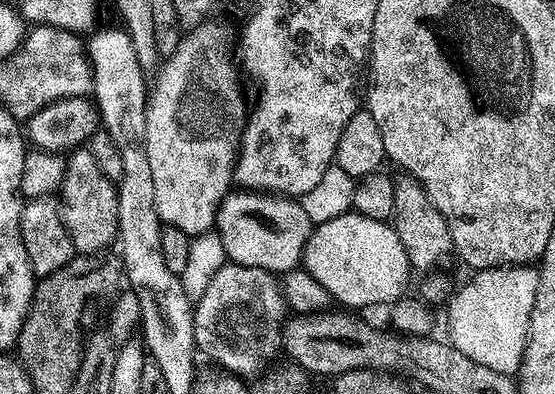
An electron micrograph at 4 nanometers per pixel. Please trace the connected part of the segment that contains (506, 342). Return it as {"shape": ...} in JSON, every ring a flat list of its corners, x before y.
{"shape":[[509,265,495,268,491,272,492,283,468,283,464,287,464,303,449,302,448,335,453,347,456,347,470,361,478,361,478,365,486,365,486,369,498,369,498,373,515,376,520,370,520,362,524,356,524,346,528,343,528,326,534,309,534,297,538,293,539,270,532,265]]}

